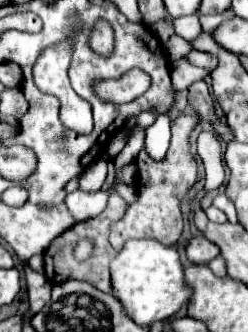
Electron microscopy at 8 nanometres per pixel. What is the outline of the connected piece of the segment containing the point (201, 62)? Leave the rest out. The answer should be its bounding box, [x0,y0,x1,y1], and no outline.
[187,51,217,71]

